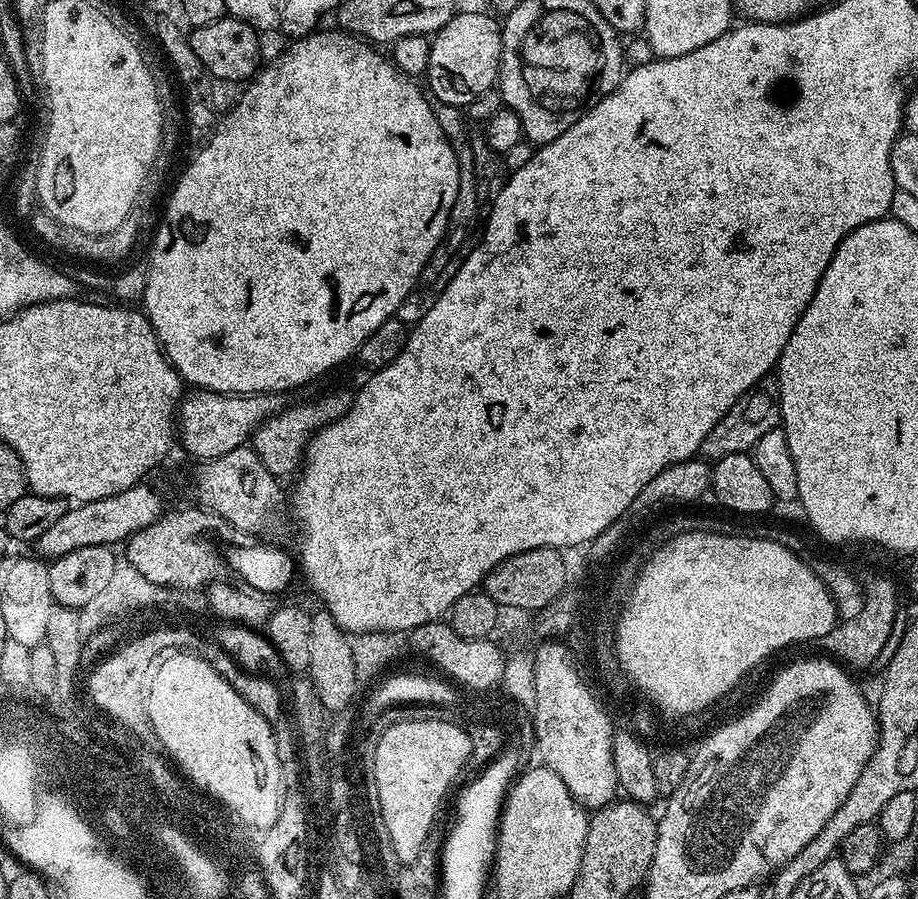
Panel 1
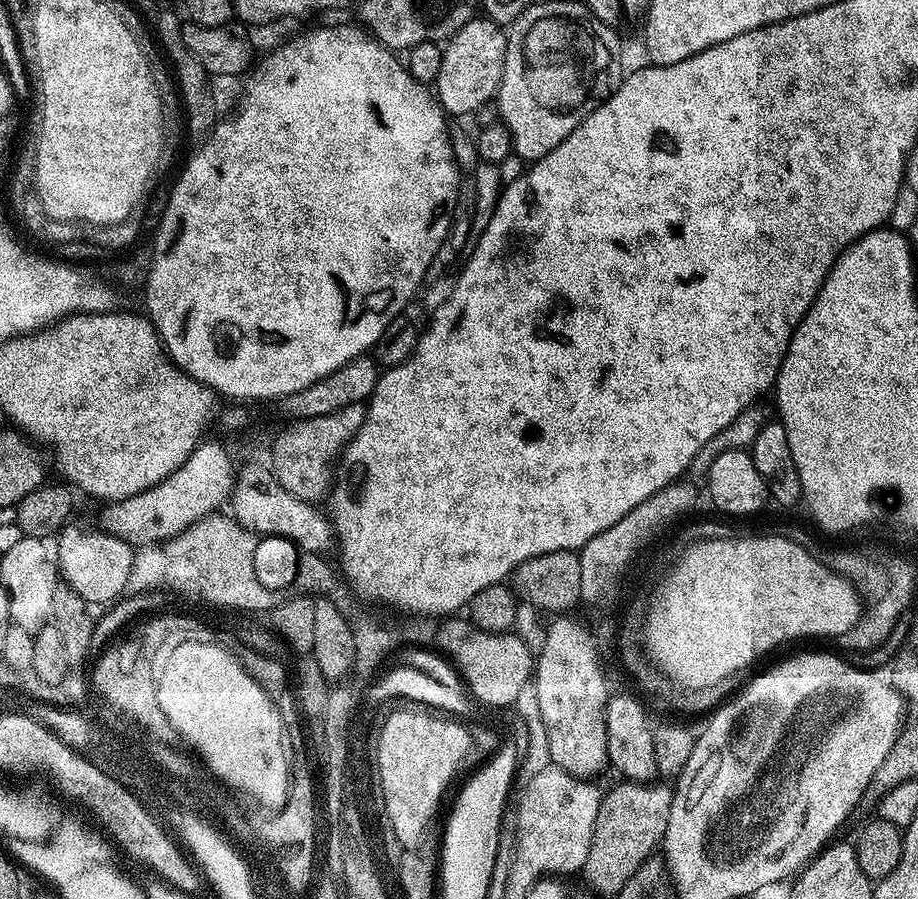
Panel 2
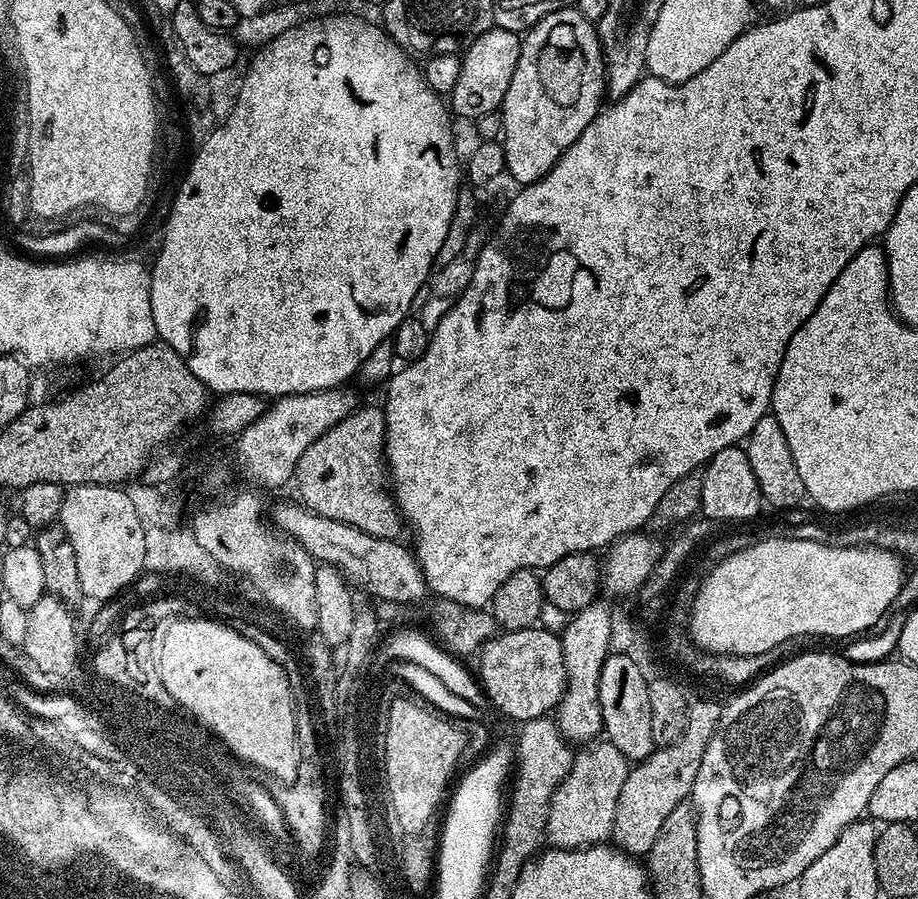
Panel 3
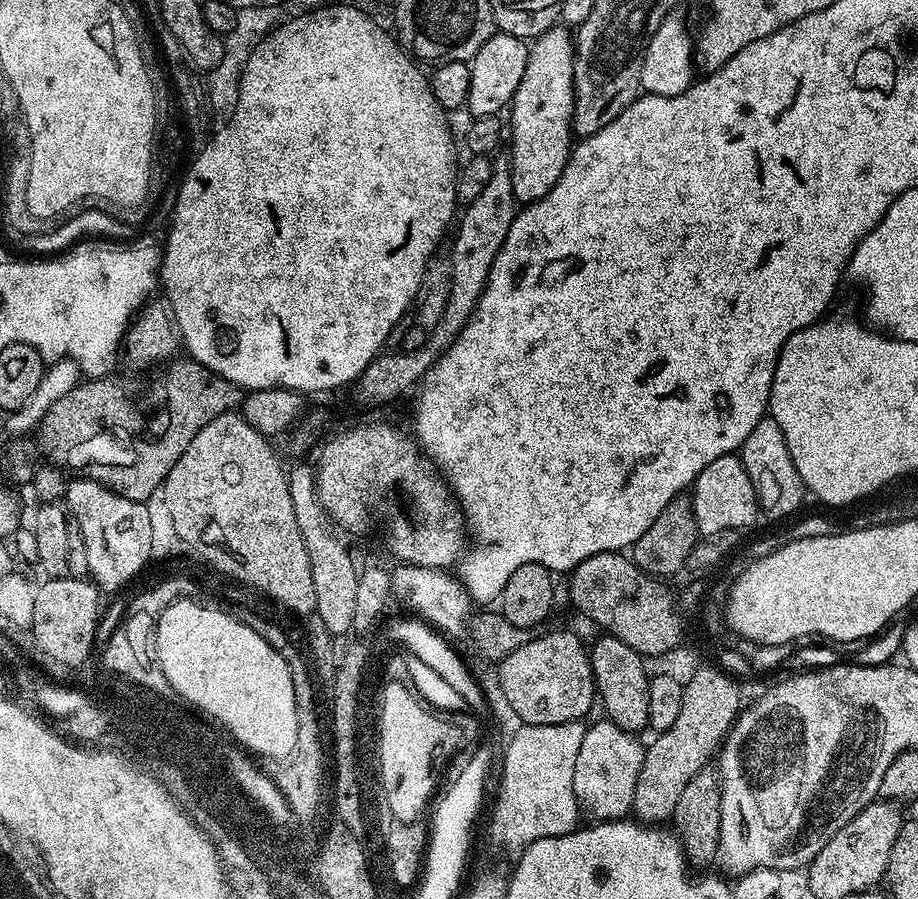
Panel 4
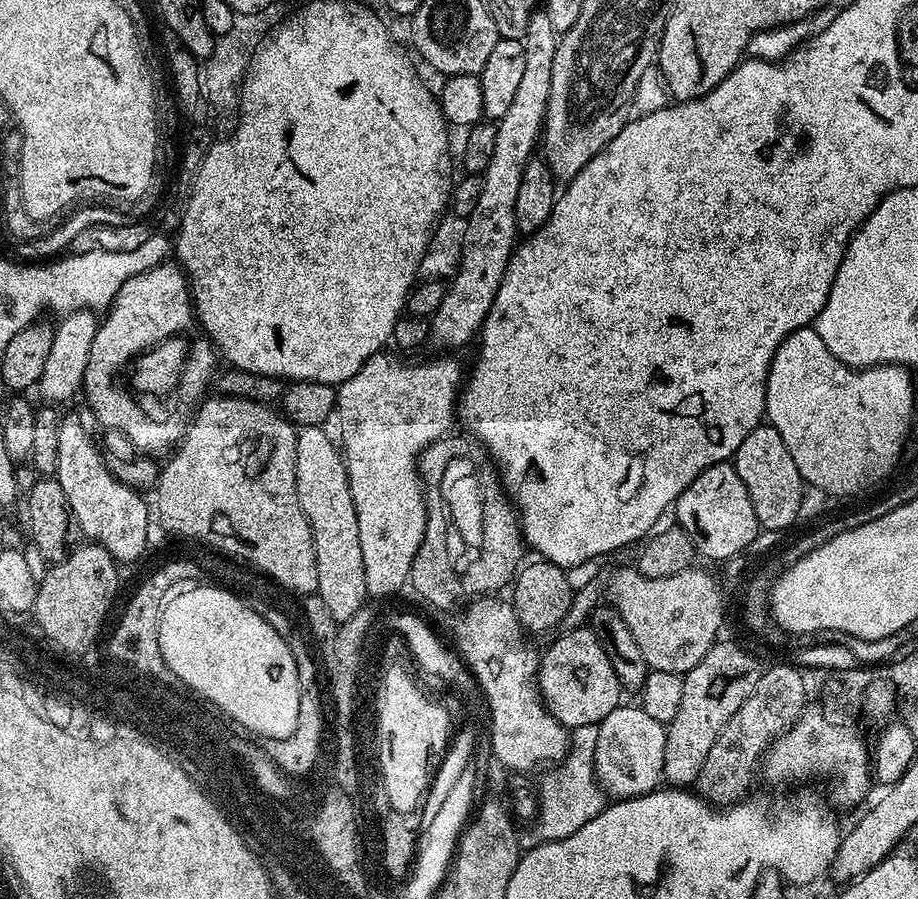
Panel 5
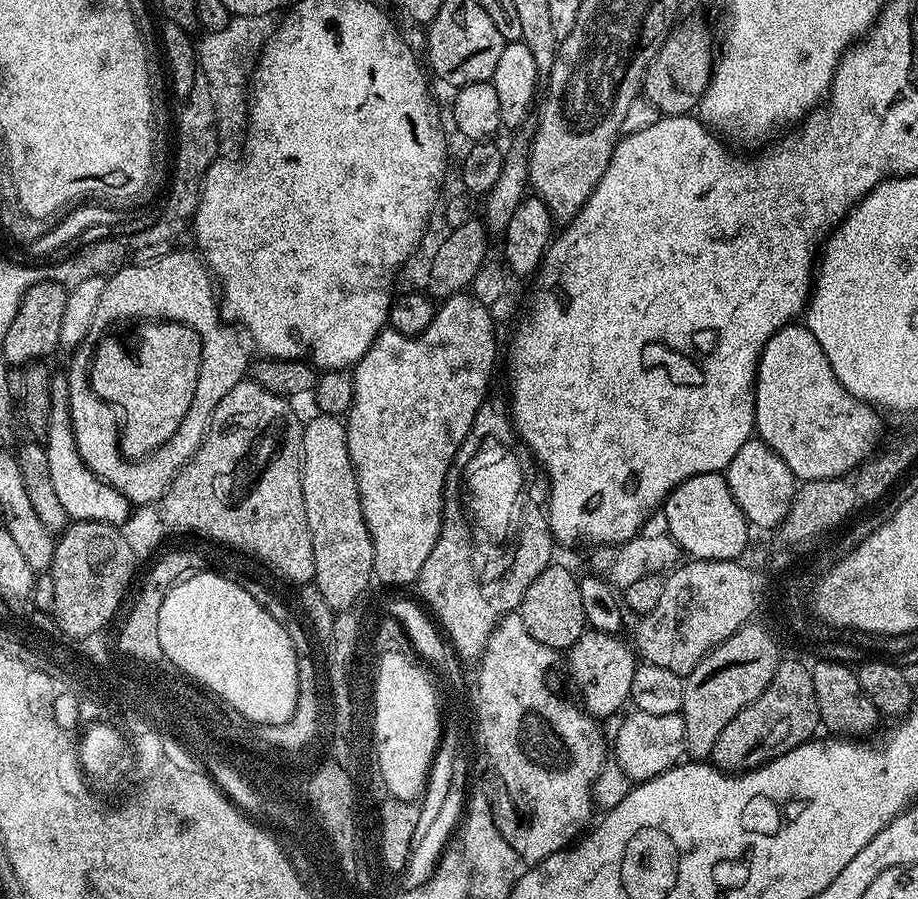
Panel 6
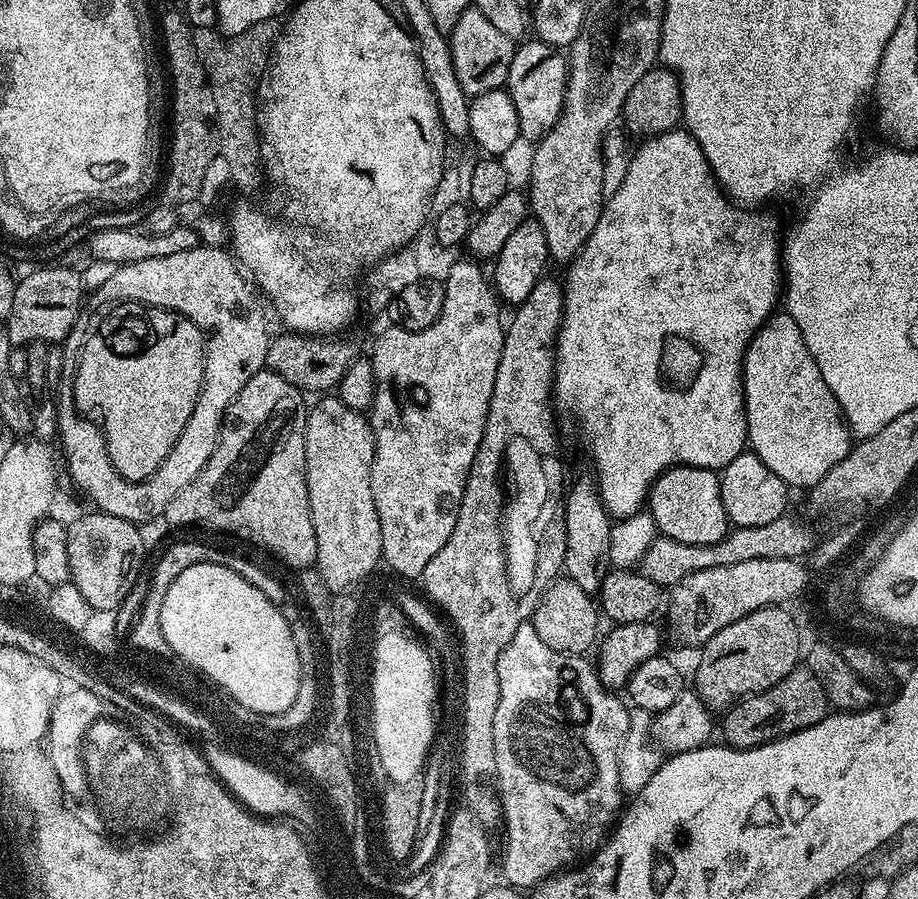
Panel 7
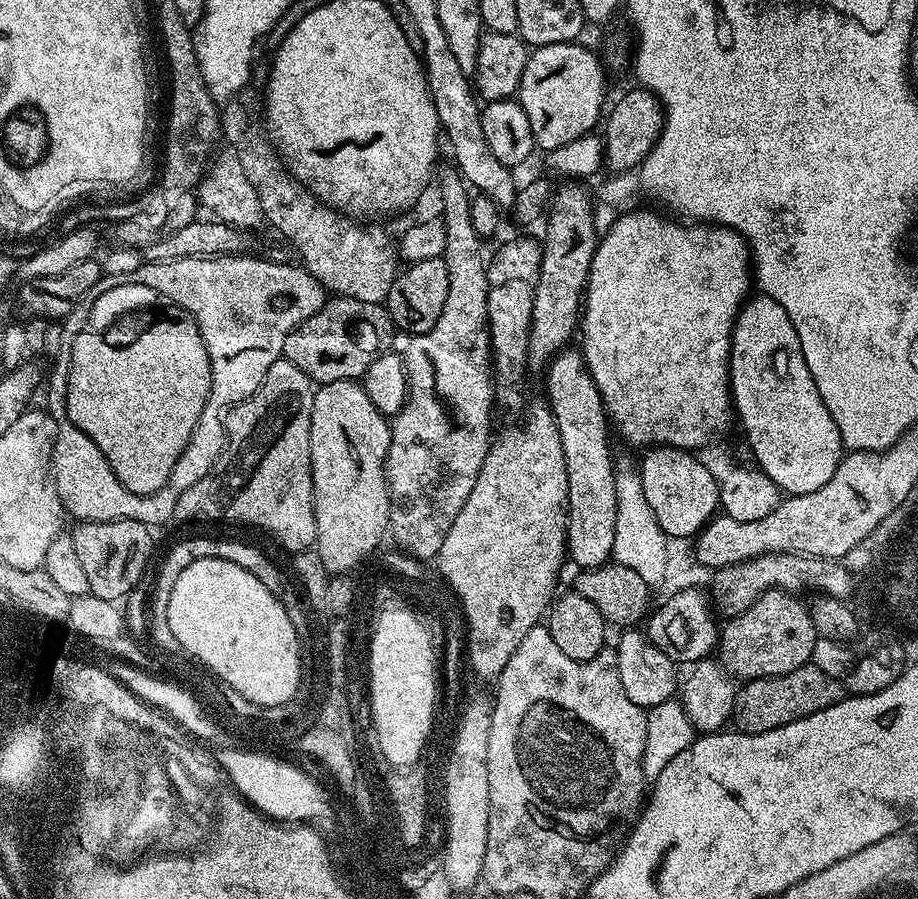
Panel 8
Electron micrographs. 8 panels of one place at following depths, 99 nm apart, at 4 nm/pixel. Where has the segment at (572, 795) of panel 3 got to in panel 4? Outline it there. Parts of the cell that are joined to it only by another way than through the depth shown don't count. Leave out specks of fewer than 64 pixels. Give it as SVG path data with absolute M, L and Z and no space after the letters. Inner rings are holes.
M607 718L585 727L582 750L578 750L578 762L574 762L574 794L593 821L622 820L632 812L634 786L646 751L645 745L636 740L639 739L633 733L624 732Z

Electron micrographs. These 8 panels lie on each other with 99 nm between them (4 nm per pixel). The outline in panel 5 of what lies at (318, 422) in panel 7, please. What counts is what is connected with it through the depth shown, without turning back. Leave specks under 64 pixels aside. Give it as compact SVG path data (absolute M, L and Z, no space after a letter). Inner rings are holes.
M323 427L300 428L296 433L296 489L298 502L308 519L314 538L314 558L318 566L318 586L315 593L326 602L326 607L337 622L343 622L365 607L369 599L366 590L366 566L362 566L362 546L358 546L358 514L348 485L348 465L337 441L324 433Z

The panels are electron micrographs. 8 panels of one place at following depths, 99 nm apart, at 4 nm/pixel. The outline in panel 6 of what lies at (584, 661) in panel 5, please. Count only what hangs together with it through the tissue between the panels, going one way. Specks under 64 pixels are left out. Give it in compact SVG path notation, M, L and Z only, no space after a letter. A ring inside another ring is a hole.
M586 630L578 642L567 649L566 664L572 667L572 680L580 687L579 699L583 707L597 718L612 716L625 703L629 703L638 656L631 647L620 641L619 635L610 632Z

